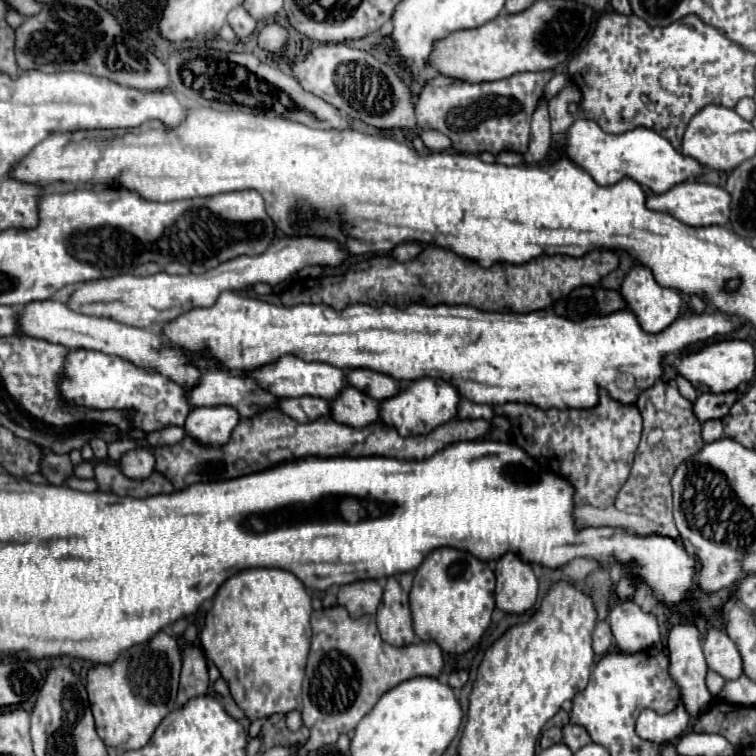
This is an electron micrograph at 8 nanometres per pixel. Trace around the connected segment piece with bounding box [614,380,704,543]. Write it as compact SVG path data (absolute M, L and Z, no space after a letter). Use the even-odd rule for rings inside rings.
M658 380L654 386L650 386L648 390L644 390L638 400L636 400L638 410L642 412L644 418L644 432L642 432L642 440L632 464L632 472L626 480L626 484L622 486L622 490L616 496L614 506L618 510L624 512L632 512L632 514L642 514L648 520L654 520L654 524L662 526L668 534L677 542L682 543L679 538L679 532L676 528L673 518L673 501L672 488L670 488L670 478L676 470L676 466L686 460L688 456L696 454L702 446L704 440L700 436L700 428L702 424L698 422L698 418L694 416L694 402L684 398L676 386ZM658 432L658 440L650 442L650 434Z

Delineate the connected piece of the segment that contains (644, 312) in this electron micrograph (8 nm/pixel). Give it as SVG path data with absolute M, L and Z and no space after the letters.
M634 266L626 274L620 294L636 314L640 326L650 334L662 332L682 314L680 292L658 286L646 266Z

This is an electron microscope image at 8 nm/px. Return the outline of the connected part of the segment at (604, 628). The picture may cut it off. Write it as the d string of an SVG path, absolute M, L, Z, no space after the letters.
M600 620L596 622L596 628L594 628L594 652L598 656L604 656L612 646L612 632L610 632L610 626L606 620Z

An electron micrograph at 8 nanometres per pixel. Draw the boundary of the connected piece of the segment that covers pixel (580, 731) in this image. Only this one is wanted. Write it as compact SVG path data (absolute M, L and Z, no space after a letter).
M566 724L566 726L562 728L562 732L564 732L564 744L566 744L572 752L576 752L576 750L580 750L582 746L586 746L586 744L592 742L592 740L590 740L590 734L588 734L582 726Z

